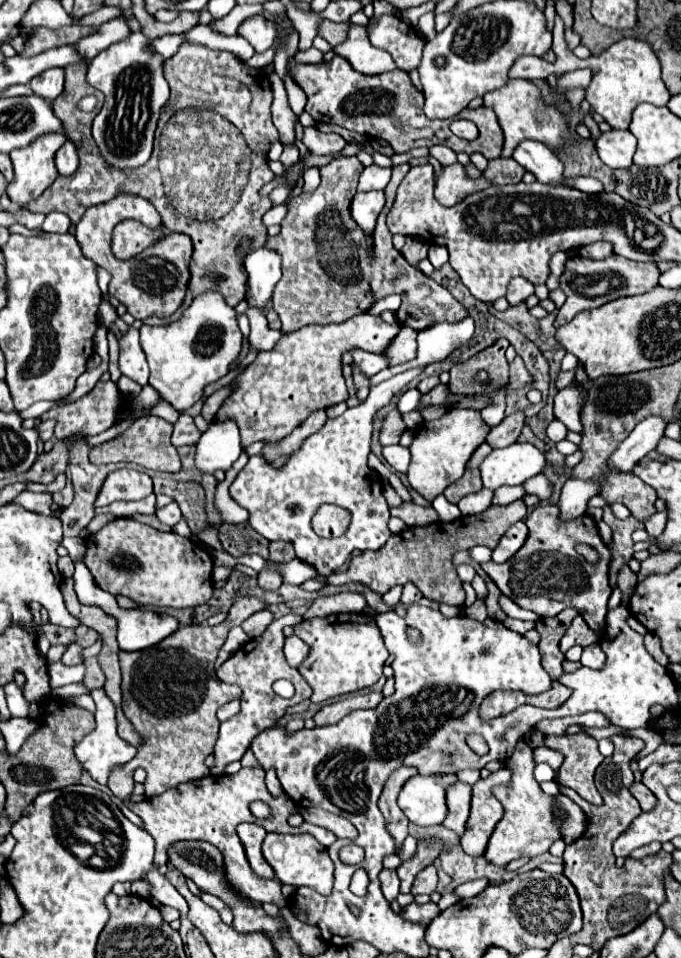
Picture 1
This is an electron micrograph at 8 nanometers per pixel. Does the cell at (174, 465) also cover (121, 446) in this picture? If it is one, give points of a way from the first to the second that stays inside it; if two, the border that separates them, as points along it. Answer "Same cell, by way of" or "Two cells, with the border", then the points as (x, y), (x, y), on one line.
Same cell, by way of (130, 453)

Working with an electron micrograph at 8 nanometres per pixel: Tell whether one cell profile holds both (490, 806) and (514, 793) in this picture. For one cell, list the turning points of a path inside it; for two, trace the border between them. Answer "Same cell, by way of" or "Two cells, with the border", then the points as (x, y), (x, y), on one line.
Two cells, with the border (483, 856), (496, 825), (503, 817), (502, 802), (494, 795), (493, 790), (497, 786), (508, 786), (510, 784), (512, 771), (505, 766)

